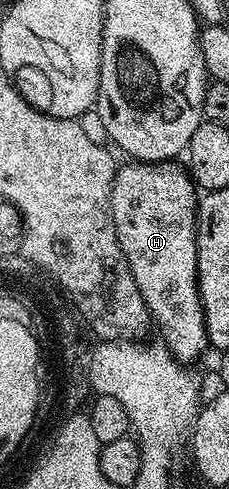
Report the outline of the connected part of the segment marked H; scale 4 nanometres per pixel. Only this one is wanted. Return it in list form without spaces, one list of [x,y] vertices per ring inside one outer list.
[[[134,160],[126,163],[128,166],[120,165],[115,171],[115,179],[111,182],[111,219],[115,225],[115,235],[121,246],[121,252],[129,264],[129,272],[133,272],[133,280],[137,282],[137,288],[147,305],[147,311],[151,313],[152,323],[159,325],[159,334],[162,345],[172,354],[177,361],[184,364],[192,364],[203,354],[203,349],[208,349],[207,329],[205,328],[205,316],[203,305],[199,299],[199,273],[197,272],[197,240],[195,239],[195,228],[197,225],[197,211],[199,209],[199,198],[197,187],[191,181],[190,173],[178,161],[169,162],[136,162]]]

